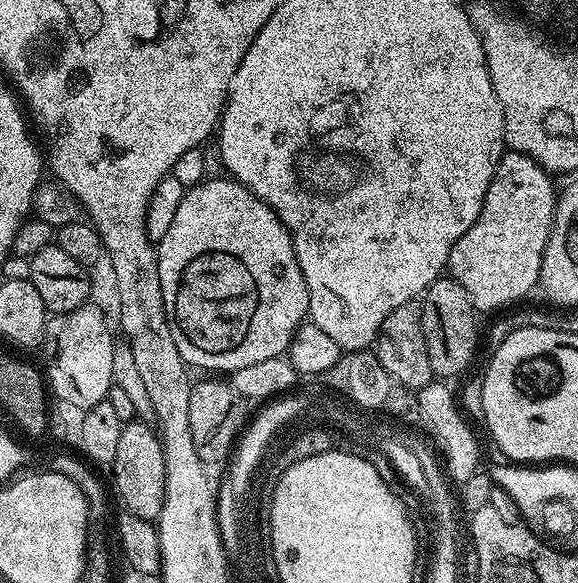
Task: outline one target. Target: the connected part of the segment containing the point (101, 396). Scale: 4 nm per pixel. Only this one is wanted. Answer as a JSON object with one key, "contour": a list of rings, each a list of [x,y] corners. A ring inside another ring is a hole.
{"contour":[[[95,302],[84,303],[78,309],[74,309],[65,315],[52,315],[44,326],[44,359],[48,362],[48,375],[46,371],[46,383],[51,394],[57,395],[64,403],[72,407],[87,409],[105,402],[108,398],[108,390],[114,385],[112,374],[114,373],[114,349],[118,345],[117,340],[112,340],[112,331],[108,328],[108,319],[100,307],[95,307]]]}

